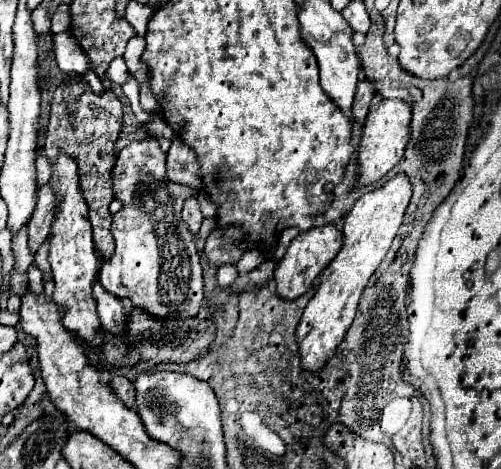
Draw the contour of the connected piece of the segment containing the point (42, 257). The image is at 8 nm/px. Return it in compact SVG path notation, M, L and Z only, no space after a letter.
M46 239L46 241L40 245L38 253L34 255L34 263L40 267L42 273L48 273L48 271L50 271L50 263L48 263L48 243L50 243L50 239Z

